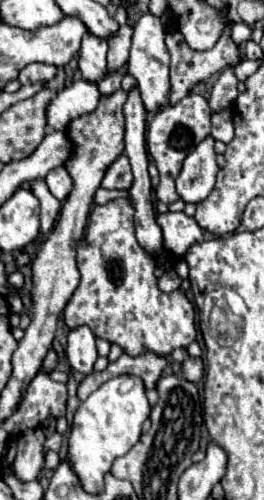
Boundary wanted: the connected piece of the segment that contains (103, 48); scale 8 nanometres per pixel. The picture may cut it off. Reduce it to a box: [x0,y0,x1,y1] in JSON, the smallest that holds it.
[79,35,107,83]

